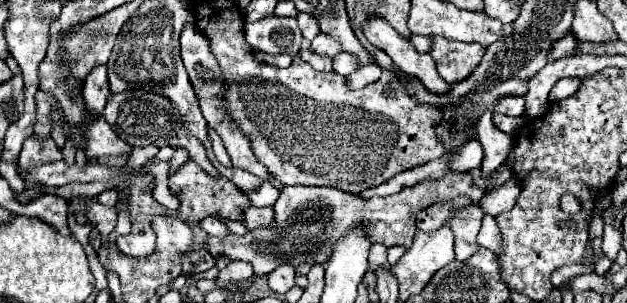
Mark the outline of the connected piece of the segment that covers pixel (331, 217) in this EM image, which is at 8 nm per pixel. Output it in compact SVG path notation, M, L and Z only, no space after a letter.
M448 174L436 182L422 182L410 188L402 188L398 194L386 198L370 198L364 200L360 196L352 196L350 192L340 192L338 188L308 188L302 185L285 185L280 192L278 202L274 204L274 226L254 230L252 234L228 234L228 236L208 236L206 250L212 258L226 256L230 260L250 262L254 268L254 276L268 276L280 264L324 264L328 254L332 254L332 244L340 240L340 236L352 228L352 224L368 224L368 238L372 244L390 246L412 246L412 238L416 232L416 214L436 202L448 202L456 196L466 196L472 204L478 204L484 192L474 186L472 178L464 174Z

